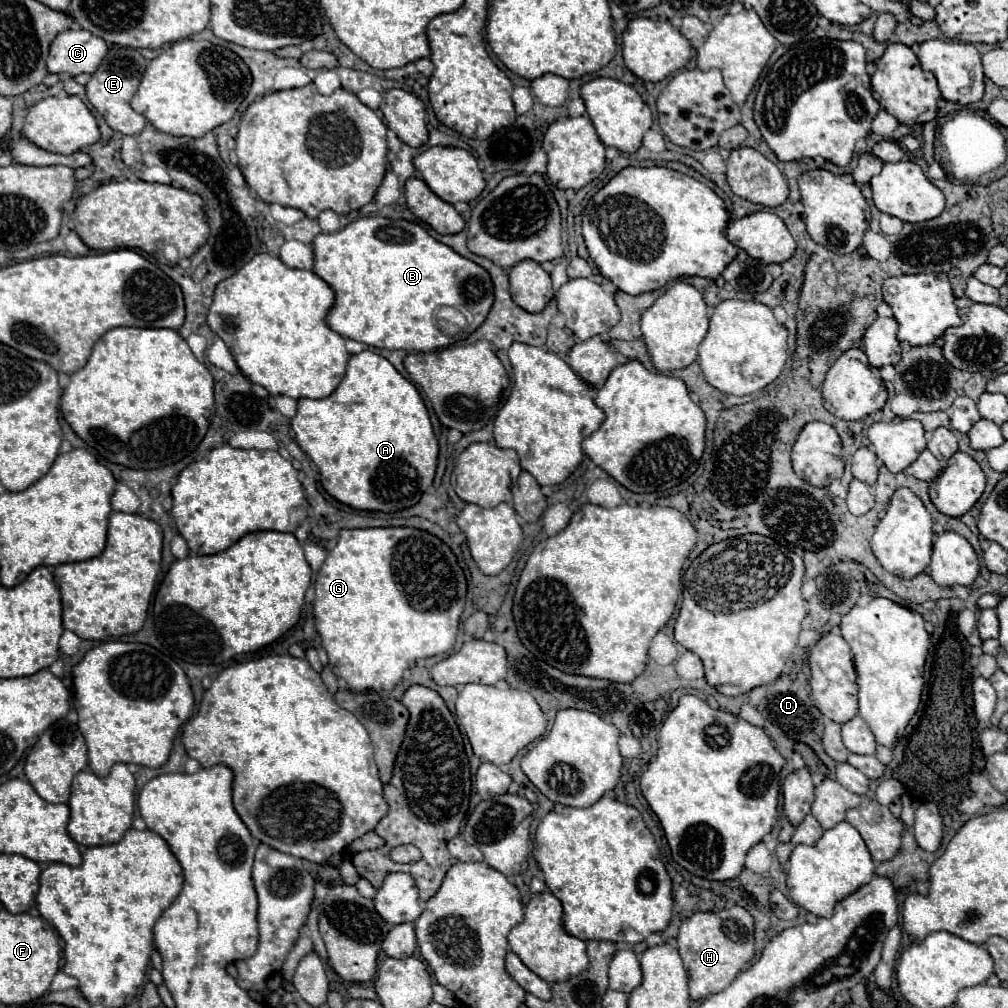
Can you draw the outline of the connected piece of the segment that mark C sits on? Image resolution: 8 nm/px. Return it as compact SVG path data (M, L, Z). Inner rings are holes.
M64 30L50 46L48 72L66 72L70 76L94 74L106 52L106 42L88 30Z

